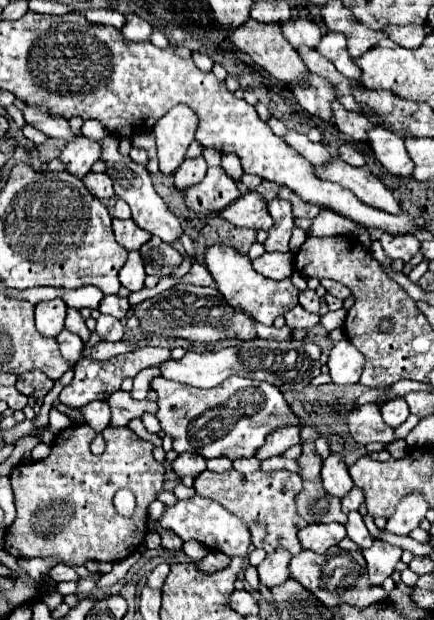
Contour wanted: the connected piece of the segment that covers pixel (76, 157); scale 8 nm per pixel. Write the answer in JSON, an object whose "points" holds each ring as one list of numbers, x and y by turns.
{"points":[[79,135,61,151,61,161,67,165,67,171,75,177,83,177,91,171,93,163,99,161,101,141,93,141,89,137]]}

